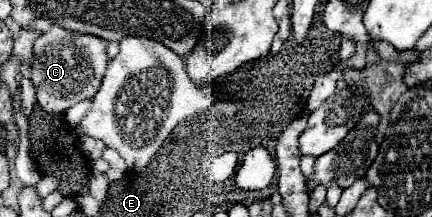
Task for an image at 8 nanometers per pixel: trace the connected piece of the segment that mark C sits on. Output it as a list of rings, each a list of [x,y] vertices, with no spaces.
[[[53,26],[35,40],[31,80],[37,90],[37,104],[45,112],[65,112],[73,104],[91,98],[101,84],[107,66],[105,54],[107,42],[91,34],[71,34],[59,26]]]

